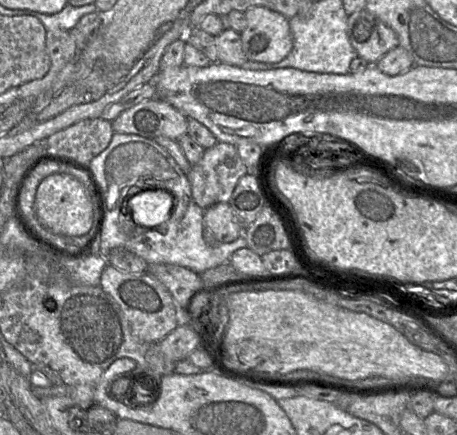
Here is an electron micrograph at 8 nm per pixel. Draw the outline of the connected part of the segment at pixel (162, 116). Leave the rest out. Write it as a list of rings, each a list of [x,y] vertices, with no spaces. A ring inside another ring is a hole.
[[[159,99],[143,100],[112,121],[114,132],[136,134],[148,139],[164,136],[178,141],[188,131],[188,118]]]

